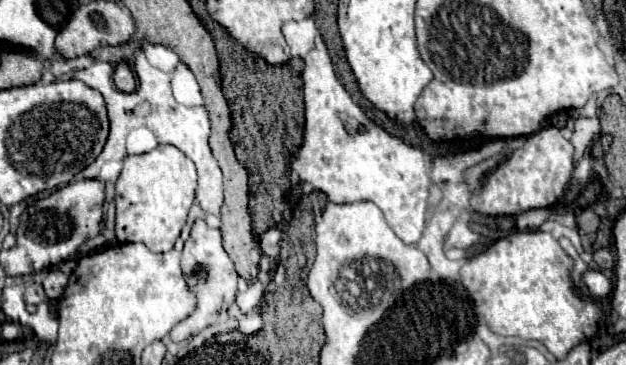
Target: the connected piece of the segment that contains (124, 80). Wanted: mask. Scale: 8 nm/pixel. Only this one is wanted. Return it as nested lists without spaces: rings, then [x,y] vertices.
[[[125,63],[123,65],[125,69],[117,69],[115,71],[115,85],[117,85],[117,89],[119,91],[125,91],[125,93],[131,93],[131,91],[135,91],[135,75],[133,75],[133,71],[131,71],[131,67]]]

